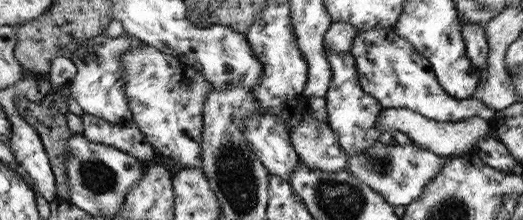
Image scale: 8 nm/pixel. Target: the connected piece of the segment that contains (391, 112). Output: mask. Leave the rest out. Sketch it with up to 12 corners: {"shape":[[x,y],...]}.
{"shape":[[383,108],[381,131],[402,131],[442,157],[473,153],[493,135],[472,116],[436,122],[409,108]]}

